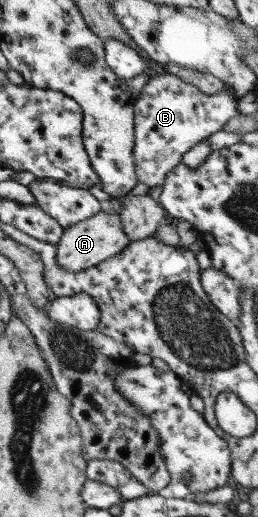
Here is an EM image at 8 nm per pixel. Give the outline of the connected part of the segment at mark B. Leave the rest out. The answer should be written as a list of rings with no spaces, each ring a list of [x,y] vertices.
[[[160,70],[148,74],[147,82],[141,87],[139,95],[133,100],[133,158],[134,158],[134,173],[137,175],[139,183],[129,193],[111,197],[110,200],[102,201],[101,210],[118,210],[121,206],[121,199],[124,196],[131,196],[138,192],[155,193],[158,187],[164,183],[165,173],[169,172],[175,165],[181,163],[181,157],[193,145],[199,141],[207,139],[213,133],[220,131],[230,118],[236,116],[237,112],[237,97],[234,88],[228,84],[223,84],[223,88],[215,94],[201,96],[197,89],[189,83],[184,83],[179,77],[170,75],[164,70]]]

